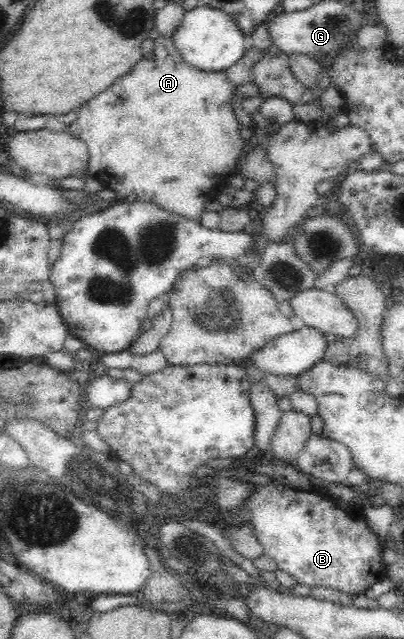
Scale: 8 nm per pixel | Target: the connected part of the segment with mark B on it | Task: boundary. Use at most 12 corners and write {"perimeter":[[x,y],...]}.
{"perimeter":[[273,479],[237,508],[296,584],[387,576],[363,506]]}

